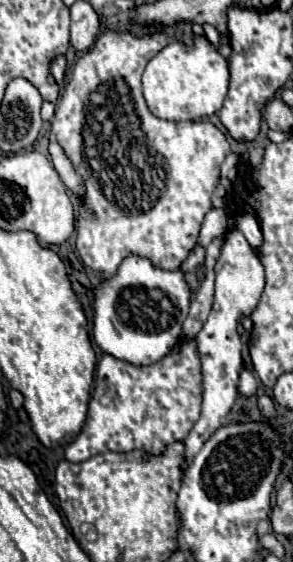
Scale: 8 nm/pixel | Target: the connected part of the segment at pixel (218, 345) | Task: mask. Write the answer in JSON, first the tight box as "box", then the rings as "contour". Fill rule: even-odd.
{"box":[183,228,265,468],"contour":[[[231,228],[227,232],[221,254],[215,262],[213,308],[211,308],[209,318],[203,324],[201,332],[197,334],[197,348],[199,348],[199,356],[201,356],[201,374],[203,374],[203,406],[201,406],[199,420],[191,428],[189,436],[185,438],[183,468],[189,466],[189,462],[201,450],[205,440],[209,440],[209,436],[223,424],[221,416],[227,416],[235,404],[239,374],[243,368],[243,358],[241,358],[243,342],[239,338],[237,324],[239,324],[241,314],[249,316],[255,310],[259,296],[263,292],[263,286],[265,286],[265,274],[263,274],[263,266],[261,266],[257,254],[251,250],[245,236],[237,228]]]}

